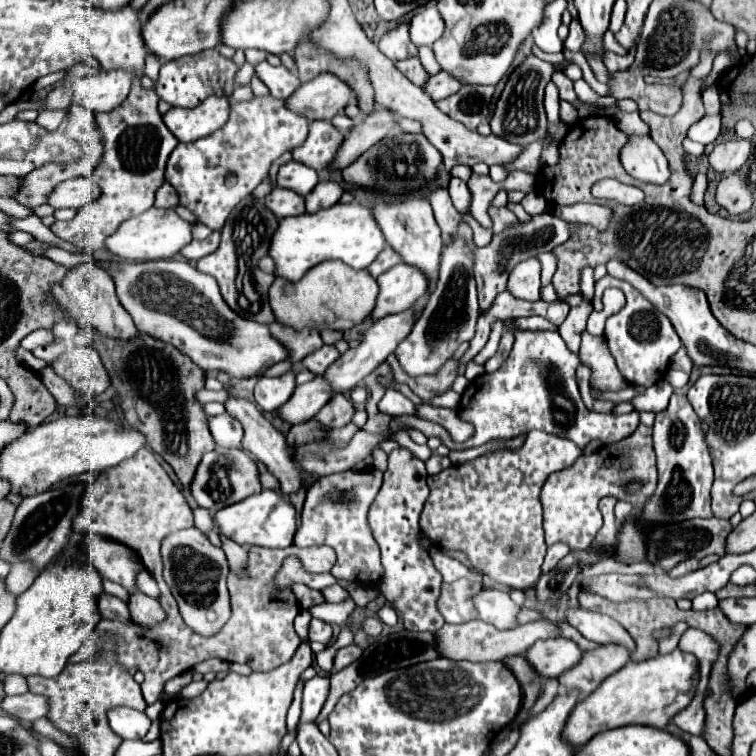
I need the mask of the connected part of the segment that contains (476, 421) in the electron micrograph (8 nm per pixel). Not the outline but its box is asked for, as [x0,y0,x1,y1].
[391,320,639,450]

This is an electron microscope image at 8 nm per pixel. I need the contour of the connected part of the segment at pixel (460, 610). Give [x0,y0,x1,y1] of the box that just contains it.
[437,578,487,624]

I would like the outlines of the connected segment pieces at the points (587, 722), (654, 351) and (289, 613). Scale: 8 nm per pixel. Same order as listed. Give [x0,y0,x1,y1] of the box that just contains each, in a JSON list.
[[563,648,697,748],[593,276,681,386],[69,544,335,704]]

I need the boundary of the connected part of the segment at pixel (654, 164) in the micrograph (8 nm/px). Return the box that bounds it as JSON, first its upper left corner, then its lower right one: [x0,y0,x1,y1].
[621,134,669,184]

